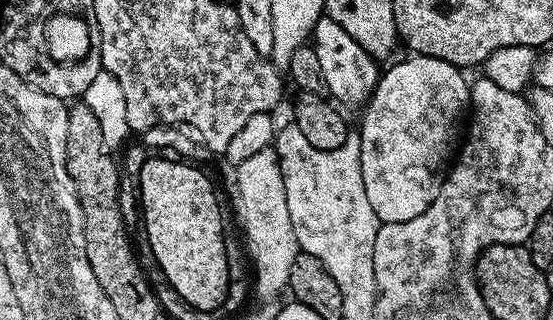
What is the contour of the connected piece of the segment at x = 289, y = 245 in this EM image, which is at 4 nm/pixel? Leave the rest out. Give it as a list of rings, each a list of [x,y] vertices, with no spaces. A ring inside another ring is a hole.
[[[277,148],[256,151],[256,155],[241,161],[233,172],[234,189],[238,192],[238,221],[242,224],[240,233],[248,250],[252,277],[254,273],[254,289],[262,299],[274,299],[281,289],[283,292],[289,286],[292,263],[300,252],[292,215],[288,215],[288,195],[284,191]]]

